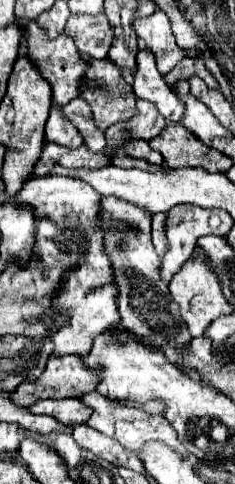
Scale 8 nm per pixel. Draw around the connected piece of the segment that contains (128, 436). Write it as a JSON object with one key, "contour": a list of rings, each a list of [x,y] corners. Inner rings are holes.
{"contour":[[[89,391],[85,395],[79,397],[87,407],[93,409],[93,417],[89,417],[89,427],[101,431],[103,435],[109,435],[113,439],[119,439],[119,443],[123,447],[129,447],[131,451],[139,451],[147,441],[159,441],[165,443],[167,447],[171,447],[173,451],[177,451],[179,455],[189,455],[189,451],[181,445],[181,441],[177,439],[175,429],[169,425],[169,421],[163,415],[149,415],[143,409],[137,407],[129,407],[125,403],[113,403],[113,399],[105,399],[103,395],[99,395],[97,391]],[[121,431],[121,433],[119,433]]]}

